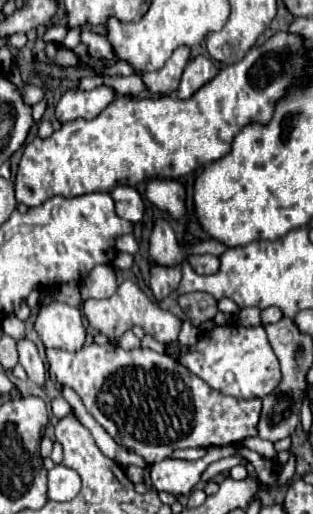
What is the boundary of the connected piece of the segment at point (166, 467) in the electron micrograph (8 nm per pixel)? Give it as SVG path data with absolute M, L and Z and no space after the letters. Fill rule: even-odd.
M228 445L228 447L210 447L208 453L198 459L198 461L182 461L182 459L164 459L160 463L152 463L150 465L150 479L152 485L158 491L168 491L176 497L180 495L188 495L194 485L200 481L200 475L204 473L204 469L222 459L222 457L230 457L236 455L238 451Z

